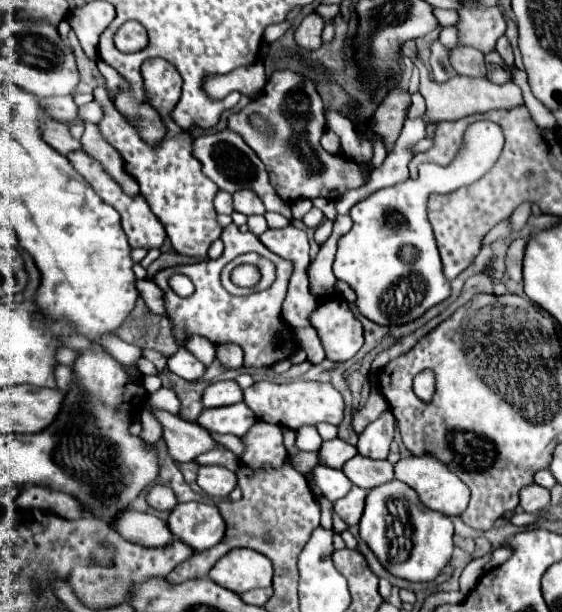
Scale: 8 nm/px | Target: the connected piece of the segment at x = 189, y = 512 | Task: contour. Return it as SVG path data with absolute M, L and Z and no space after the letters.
M178 503L168 517L172 535L194 551L214 547L224 537L224 527L224 519L216 505Z

